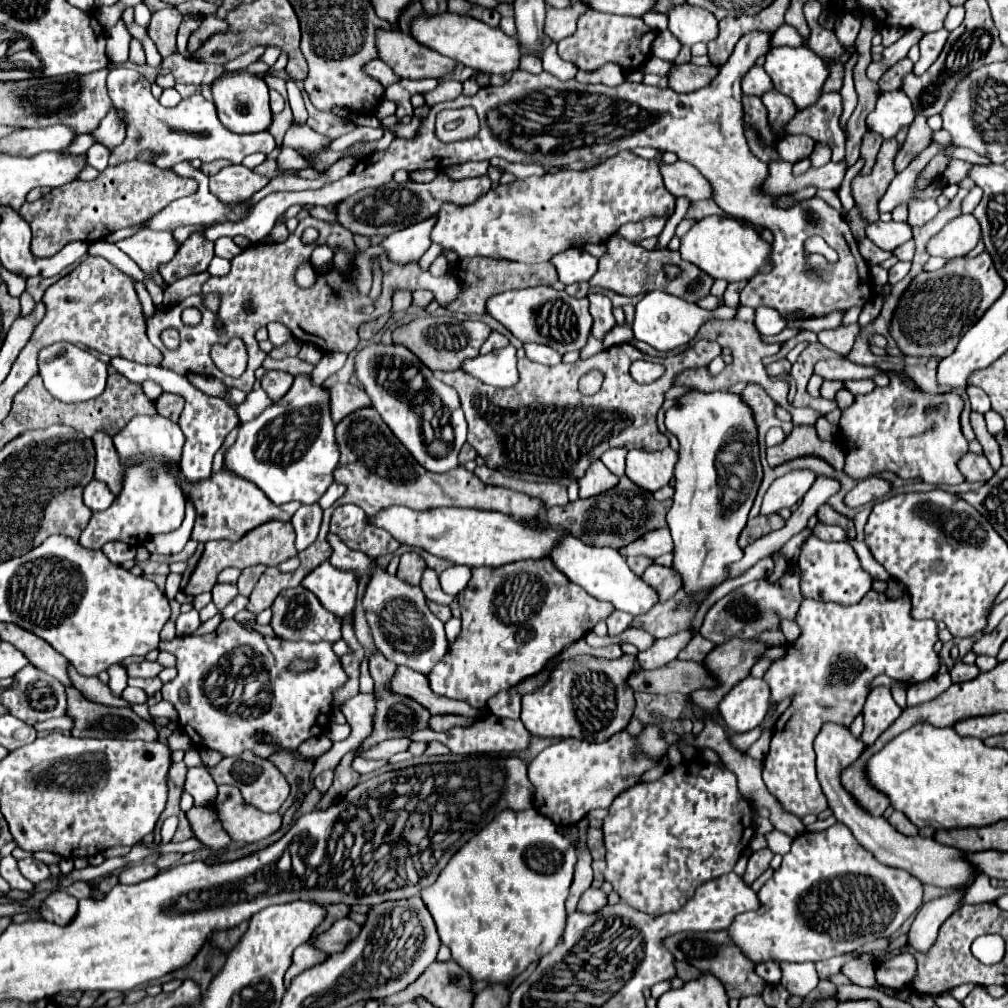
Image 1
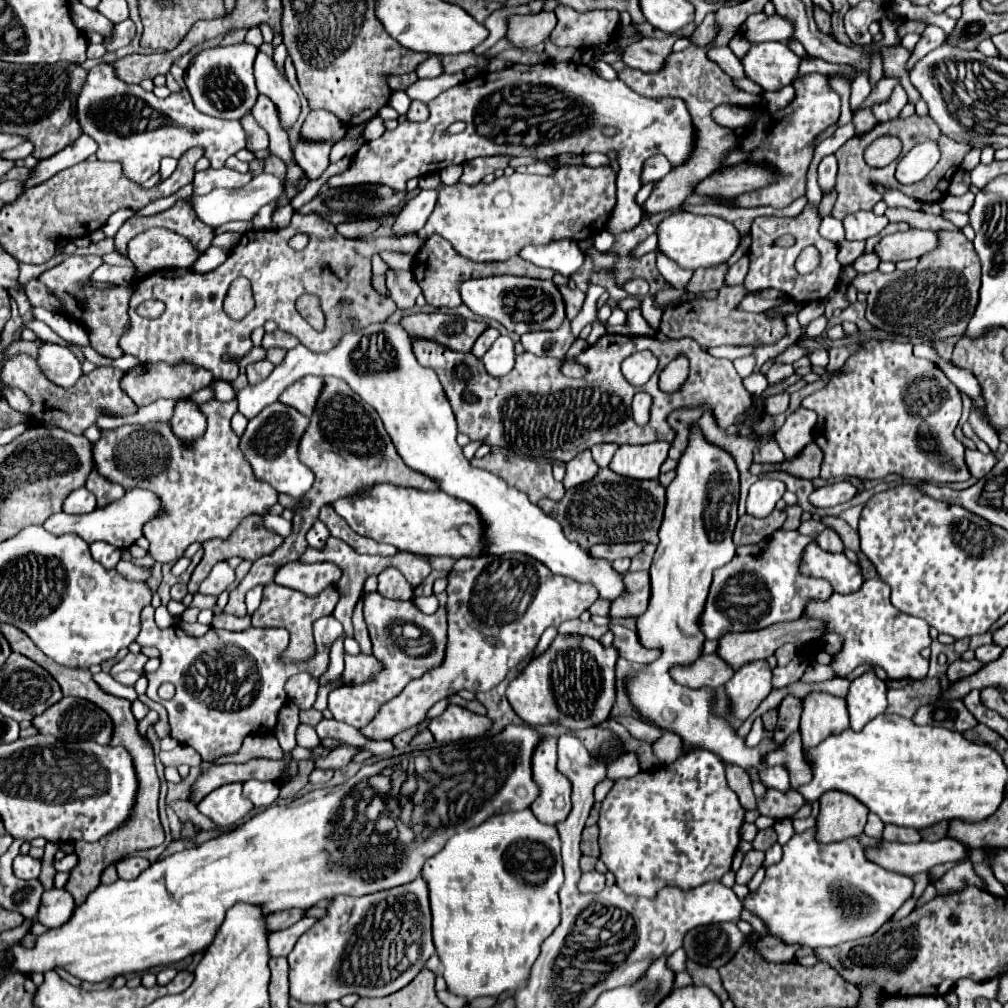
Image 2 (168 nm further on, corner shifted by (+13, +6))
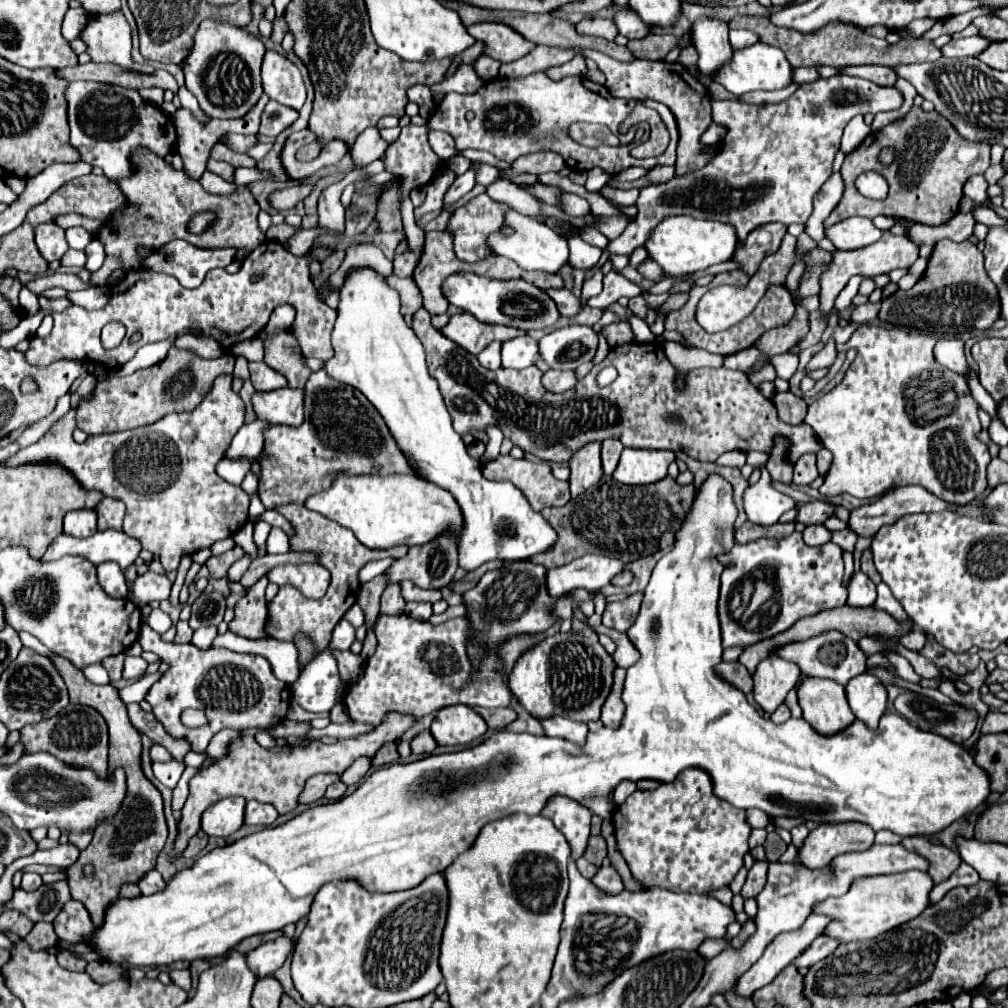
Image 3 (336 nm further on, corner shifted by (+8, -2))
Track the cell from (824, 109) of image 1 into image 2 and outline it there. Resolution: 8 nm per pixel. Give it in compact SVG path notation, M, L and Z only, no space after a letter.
M830 154L830 156L824 156L818 166L818 184L820 184L822 192L832 190L834 180L836 180L836 158L834 158L834 154Z

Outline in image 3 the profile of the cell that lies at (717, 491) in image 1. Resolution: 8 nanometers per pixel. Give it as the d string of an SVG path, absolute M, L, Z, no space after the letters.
M717 474L709 476L703 482L699 494L693 500L693 506L689 510L689 518L685 518L681 530L677 532L673 550L669 554L665 554L657 562L657 566L653 570L653 576L651 576L651 580L647 584L647 590L645 590L645 596L643 596L641 610L637 614L637 620L627 630L627 636L633 642L633 646L639 650L641 658L637 660L637 664L627 668L627 678L625 678L625 686L623 686L623 690L625 690L625 716L623 716L619 728L599 728L597 732L589 732L585 744L575 744L575 742L569 742L569 740L563 740L563 738L515 734L515 732L501 730L501 732L495 732L491 738L487 738L483 744L473 746L473 748L465 748L461 752L427 756L423 760L409 762L408 764L381 766L373 774L369 774L367 780L353 794L345 796L343 800L311 806L311 808L307 808L305 812L301 812L299 816L295 816L293 820L289 820L289 822L285 822L281 826L263 828L261 832L249 834L249 836L245 836L245 838L241 838L241 840L237 840L237 842L233 842L229 846L211 850L209 854L199 858L193 868L187 868L187 870L179 872L167 884L165 892L153 894L153 896L139 896L139 898L133 898L133 900L119 898L117 902L113 902L107 908L105 922L103 922L101 928L97 928L97 938L93 938L93 942L89 942L89 944L99 954L107 956L111 962L115 962L115 964L131 964L131 966L165 966L165 964L171 964L171 962L177 962L177 960L189 960L191 962L191 960L197 960L197 958L215 958L215 956L221 956L227 950L231 950L243 938L249 938L253 934L265 934L265 932L281 930L287 924L295 924L299 918L303 918L309 912L313 896L317 894L319 886L323 882L327 882L327 880L357 878L357 880L361 880L367 886L367 890L375 890L375 892L407 890L407 888L413 888L419 882L423 882L429 874L443 872L449 864L453 864L453 860L459 854L467 852L473 846L473 842L477 840L481 828L485 824L493 822L493 820L501 820L501 818L505 818L509 814L515 814L515 812L541 814L541 810L545 808L547 800L557 796L557 794L579 802L581 806L585 806L587 810L591 810L593 814L597 814L601 818L611 818L613 804L609 802L609 796L615 792L619 782L623 782L623 780L631 780L631 782L657 780L657 782L665 784L665 782L673 782L675 776L681 770L685 770L685 768L701 768L701 770L705 770L711 776L713 794L717 798L721 798L721 800L727 800L729 804L733 804L735 808L741 808L741 810L759 808L759 810L767 812L769 816L787 816L787 818L803 816L807 822L811 820L811 822L817 822L817 824L861 822L861 824L871 826L875 832L889 830L893 834L899 834L901 838L905 838L905 836L925 836L925 834L941 832L945 826L949 826L957 818L965 816L969 810L973 810L979 804L983 804L985 798L991 792L989 790L989 778L985 778L985 772L981 768L977 768L973 756L967 750L963 750L959 744L955 744L955 742L951 742L951 740L947 740L947 738L943 738L939 734L931 734L931 732L925 732L925 730L919 730L919 728L911 726L905 718L901 718L895 712L893 714L883 714L877 730L869 730L863 722L855 720L845 730L841 730L837 734L831 734L831 736L823 736L823 734L817 734L813 730L813 726L807 720L803 720L803 718L789 718L781 726L773 724L771 718L763 716L759 710L755 710L747 702L745 694L739 688L735 688L733 684L729 684L727 680L721 678L721 674L715 670L715 666L721 662L721 656L723 656L721 630L719 630L719 618L717 618L717 600L719 600L719 576L725 570L725 566L721 562L717 562L715 556L719 552L725 552L725 550L733 548L733 540L735 540L733 522L737 518L737 508L733 504L733 496L731 494L733 494L733 490L731 490L731 484L727 480L723 480Z

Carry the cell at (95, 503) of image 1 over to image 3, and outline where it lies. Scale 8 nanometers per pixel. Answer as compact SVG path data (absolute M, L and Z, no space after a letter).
M73 510L71 514L65 514L63 524L65 534L73 538L87 538L97 532L97 514L95 510Z

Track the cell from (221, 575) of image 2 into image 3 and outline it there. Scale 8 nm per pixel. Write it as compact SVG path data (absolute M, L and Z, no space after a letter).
M245 554L241 560L233 562L233 566L231 566L231 568L229 568L229 572L227 572L227 578L229 578L229 580L233 580L233 582L239 582L239 580L241 580L241 576L245 574L245 570L249 568L249 564L251 564L251 556L249 556L249 554Z

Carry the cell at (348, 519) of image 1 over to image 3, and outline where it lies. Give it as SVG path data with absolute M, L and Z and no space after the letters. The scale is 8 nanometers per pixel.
M289 504L289 506L279 506L275 508L281 516L285 516L291 526L293 526L293 536L289 536L291 552L313 552L317 562L325 566L331 572L331 584L329 590L323 598L311 600L305 598L295 586L281 586L277 596L269 602L269 622L267 622L267 632L269 636L283 640L283 642L293 642L297 634L305 634L311 638L315 646L315 654L321 654L333 636L333 628L337 622L345 616L345 612L355 604L357 592L359 592L359 570L373 560L381 560L387 556L401 558L407 552L407 546L393 546L387 550L371 550L363 546L347 528L339 526L333 520L325 520L321 514L307 510L305 506L299 504Z

